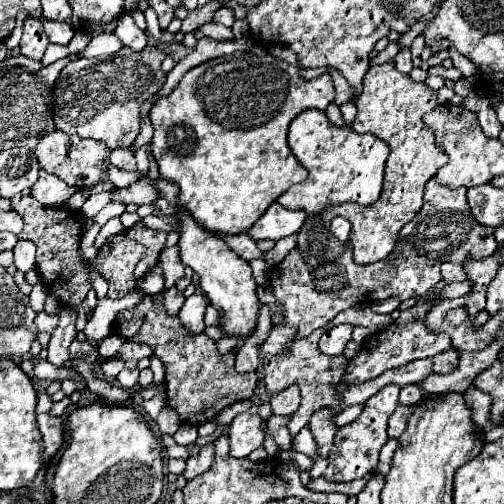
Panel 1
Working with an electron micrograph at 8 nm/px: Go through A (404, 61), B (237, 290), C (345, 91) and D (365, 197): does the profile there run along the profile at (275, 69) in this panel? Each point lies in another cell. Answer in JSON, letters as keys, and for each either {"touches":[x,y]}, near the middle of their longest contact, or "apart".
{"A":"apart","B":{"touches":[199,224]},"C":{"touches":[333,85]},"D":{"touches":[292,151]}}

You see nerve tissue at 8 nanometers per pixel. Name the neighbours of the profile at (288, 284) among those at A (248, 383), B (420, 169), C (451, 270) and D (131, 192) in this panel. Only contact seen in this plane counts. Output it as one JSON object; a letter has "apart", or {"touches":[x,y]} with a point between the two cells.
{"A":"apart","B":{"touches":[398,231]},"C":{"touches":[440,265]},"D":"apart"}

